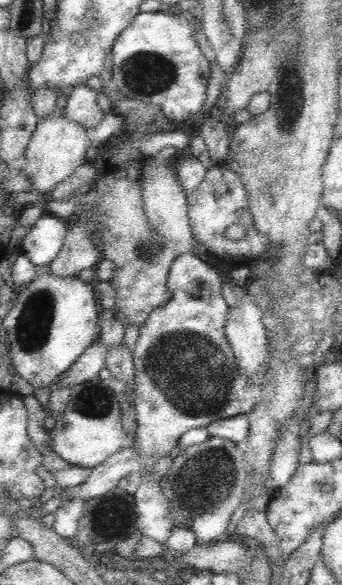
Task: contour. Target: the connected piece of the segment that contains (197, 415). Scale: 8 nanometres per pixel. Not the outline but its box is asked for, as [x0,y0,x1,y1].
[131,251,264,544]

